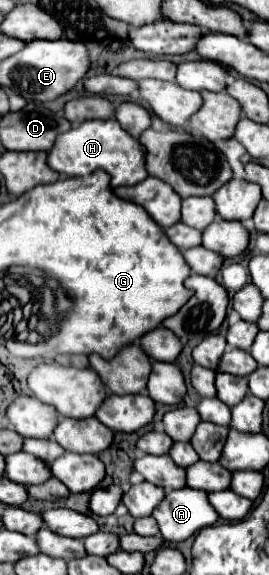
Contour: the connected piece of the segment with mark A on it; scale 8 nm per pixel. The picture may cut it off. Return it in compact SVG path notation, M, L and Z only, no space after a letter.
M181 488L167 492L165 500L153 510L153 518L167 542L181 542L201 528L213 526L219 514L211 508L207 492Z

